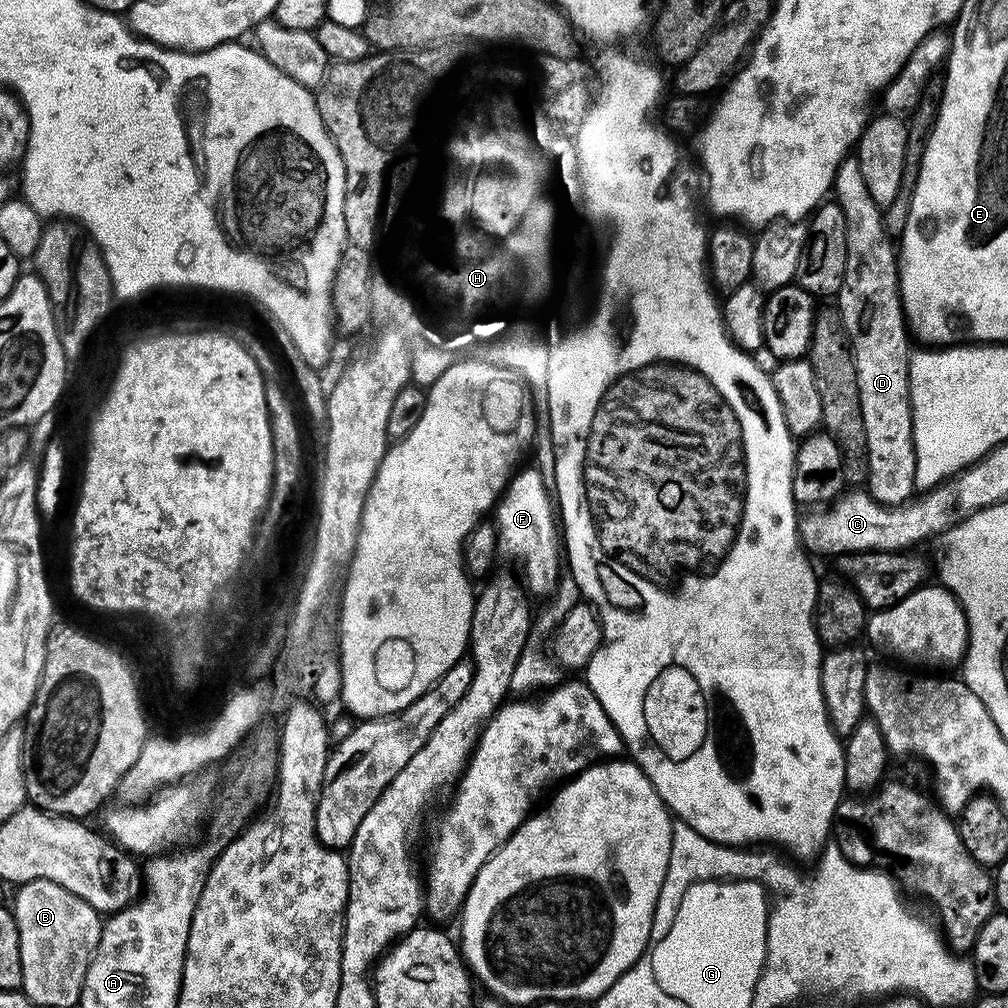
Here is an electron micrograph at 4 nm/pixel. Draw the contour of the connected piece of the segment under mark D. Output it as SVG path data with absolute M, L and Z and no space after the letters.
M854 158L843 160L836 171L834 203L846 214L846 278L835 297L844 329L852 341L852 357L858 374L858 402L862 406L862 426L866 426L868 474L866 491L880 504L895 506L913 499L916 486L916 447L912 433L912 387L910 386L910 329L904 319L904 303L900 297L900 265L898 248L884 229L881 205L870 198L870 190L862 179L862 166Z

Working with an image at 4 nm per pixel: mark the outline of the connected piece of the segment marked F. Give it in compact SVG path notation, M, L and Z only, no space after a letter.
M524 466L513 475L494 509L495 516L499 555L517 560L524 567L522 580L527 591L533 597L555 593L562 576L562 536L558 531L558 508L553 493L543 484L537 467Z

